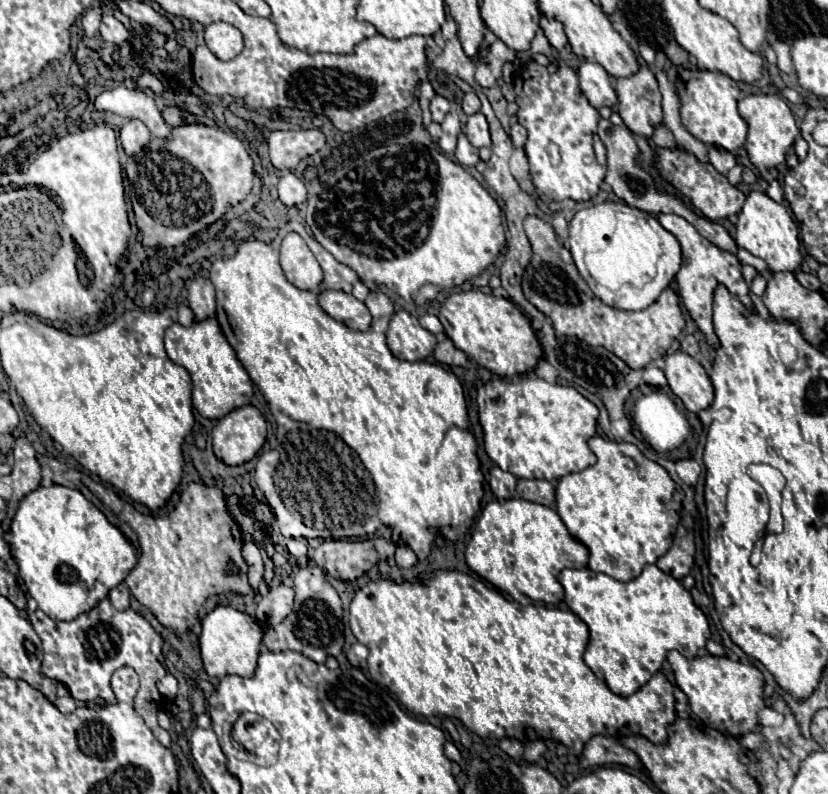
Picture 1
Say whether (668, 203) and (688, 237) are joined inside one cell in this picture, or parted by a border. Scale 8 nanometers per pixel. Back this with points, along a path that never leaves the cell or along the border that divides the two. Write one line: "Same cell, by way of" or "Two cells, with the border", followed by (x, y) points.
Two cells, with the border (656, 216), (658, 214), (676, 214), (676, 216), (681, 216), (692, 224), (706, 240), (715, 244), (718, 248), (736, 255)

